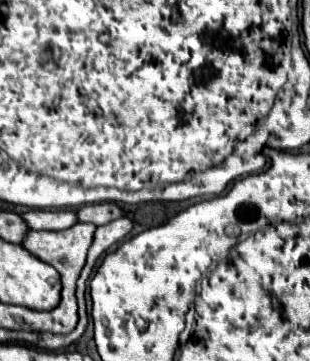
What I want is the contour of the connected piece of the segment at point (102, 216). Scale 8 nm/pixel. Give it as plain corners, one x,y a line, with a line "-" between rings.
101,202
101,204
89,204
89,206
81,206
77,210
79,222
93,222
97,226
101,224
109,224
111,220
121,218
125,212
115,204
115,202

